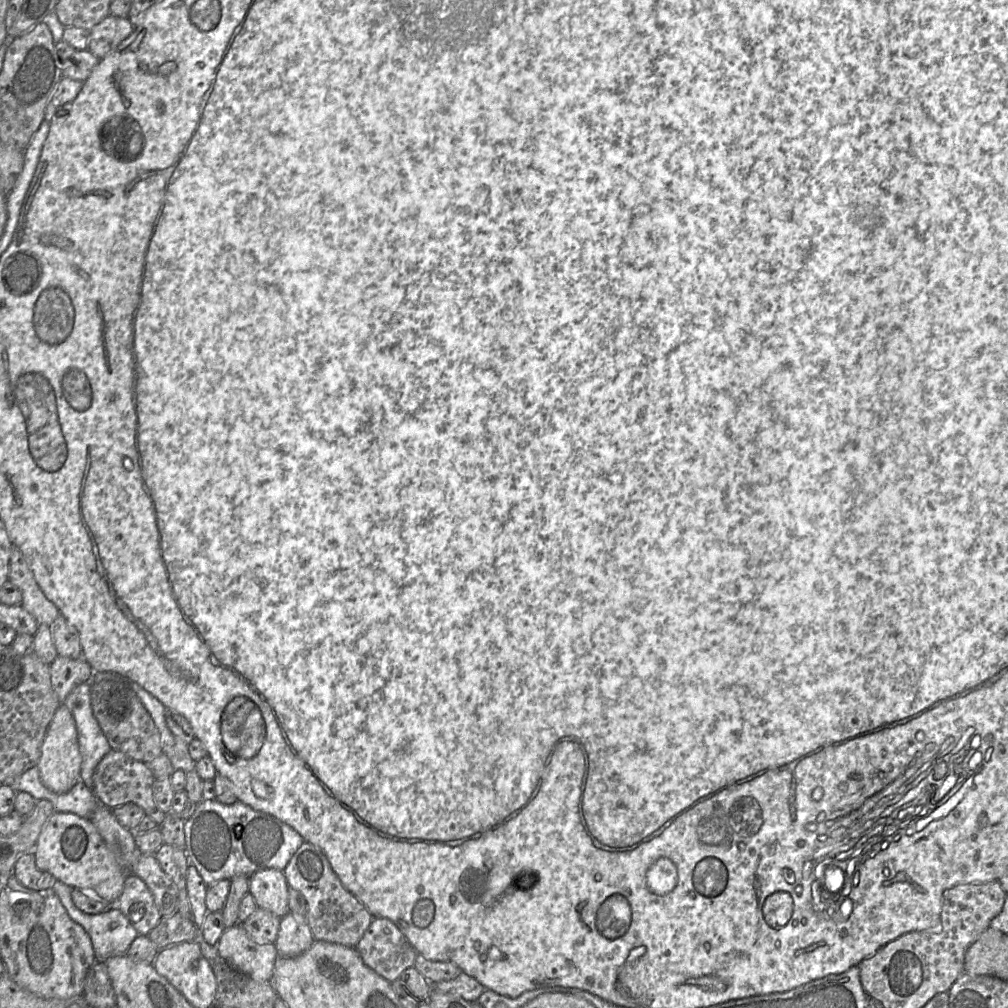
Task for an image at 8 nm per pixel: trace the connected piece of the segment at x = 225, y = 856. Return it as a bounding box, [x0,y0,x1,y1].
[184,800,304,884]

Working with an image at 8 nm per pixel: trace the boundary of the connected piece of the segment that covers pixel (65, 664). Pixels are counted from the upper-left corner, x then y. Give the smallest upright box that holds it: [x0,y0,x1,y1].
[49,655,94,703]

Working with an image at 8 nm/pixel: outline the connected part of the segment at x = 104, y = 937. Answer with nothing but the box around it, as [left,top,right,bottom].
[51,880,139,962]

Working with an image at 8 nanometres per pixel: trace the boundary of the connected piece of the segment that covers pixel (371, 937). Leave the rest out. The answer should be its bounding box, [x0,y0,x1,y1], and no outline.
[355,917,418,983]

